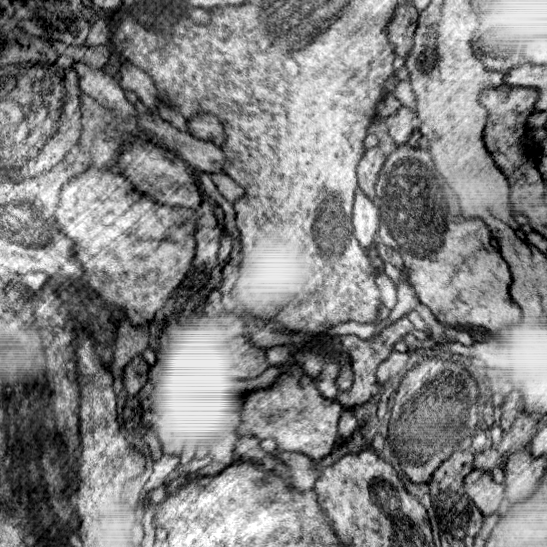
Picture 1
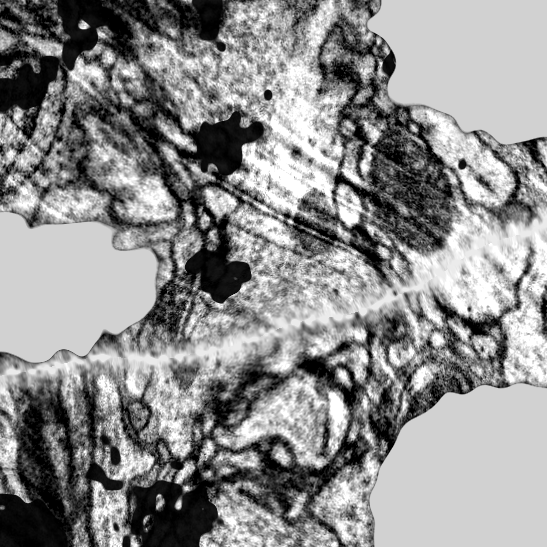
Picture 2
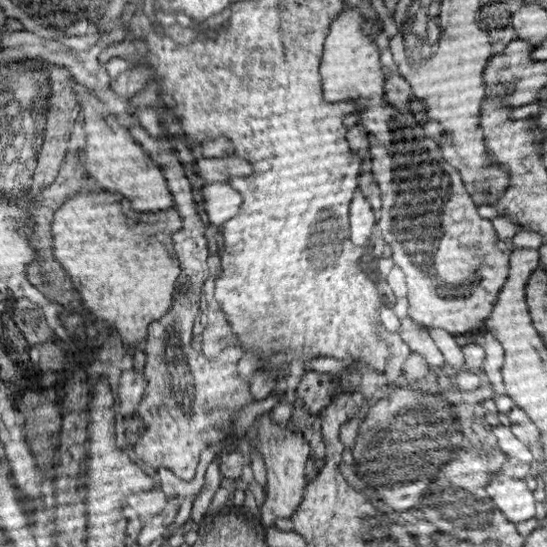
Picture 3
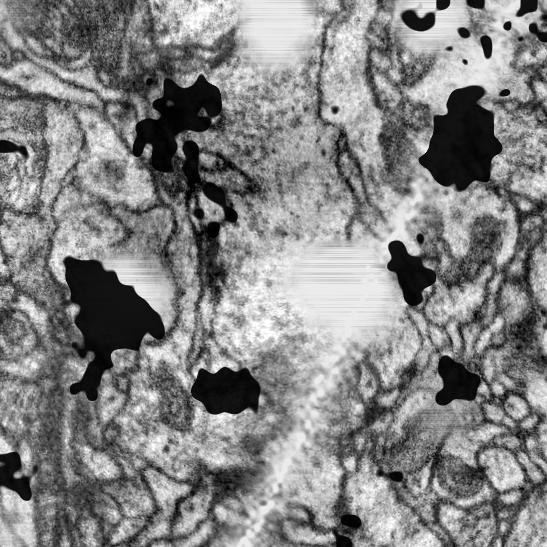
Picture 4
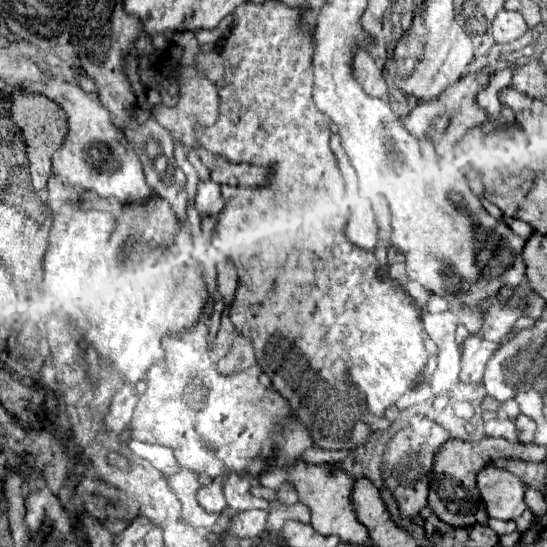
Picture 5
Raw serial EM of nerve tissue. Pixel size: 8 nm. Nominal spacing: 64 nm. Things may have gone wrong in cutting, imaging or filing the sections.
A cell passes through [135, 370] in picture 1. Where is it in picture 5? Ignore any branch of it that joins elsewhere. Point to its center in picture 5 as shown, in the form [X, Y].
[123, 404]

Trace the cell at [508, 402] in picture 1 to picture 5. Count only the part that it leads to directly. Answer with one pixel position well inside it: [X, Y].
[526, 428]

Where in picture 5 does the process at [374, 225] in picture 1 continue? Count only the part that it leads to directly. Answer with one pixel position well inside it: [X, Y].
[362, 228]

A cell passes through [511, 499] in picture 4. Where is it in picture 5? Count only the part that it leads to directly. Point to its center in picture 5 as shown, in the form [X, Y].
[504, 528]

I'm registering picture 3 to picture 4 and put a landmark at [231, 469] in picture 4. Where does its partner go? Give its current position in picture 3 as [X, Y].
[227, 462]

